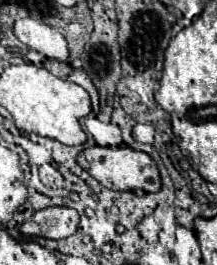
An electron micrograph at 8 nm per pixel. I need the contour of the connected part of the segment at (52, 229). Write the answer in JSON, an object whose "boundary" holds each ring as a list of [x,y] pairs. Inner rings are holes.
{"boundary":[[[49,206],[37,210],[29,220],[23,222],[21,232],[25,236],[43,236],[51,240],[61,240],[71,236],[79,226],[79,212],[67,206]]]}

